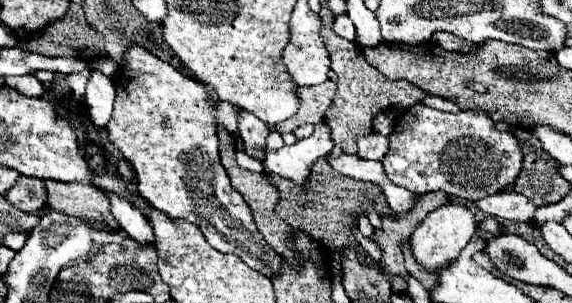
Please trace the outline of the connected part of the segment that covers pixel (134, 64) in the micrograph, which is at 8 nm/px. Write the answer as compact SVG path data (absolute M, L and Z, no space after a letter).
M138 43L126 47L122 67L118 67L116 79L112 81L116 87L116 109L106 125L106 133L110 143L134 165L138 193L170 219L188 219L190 223L196 223L202 229L206 241L216 251L238 255L248 267L266 277L276 275L280 271L280 257L258 233L246 201L242 199L242 195L236 193L236 189L232 189L218 155L216 129L222 123L228 131L236 131L238 107L222 101L212 101L208 97L208 89L202 83L186 77L176 67L162 61Z

